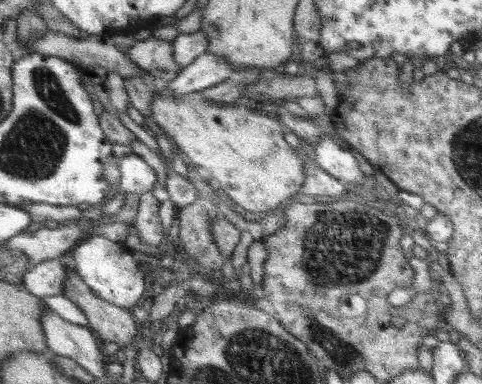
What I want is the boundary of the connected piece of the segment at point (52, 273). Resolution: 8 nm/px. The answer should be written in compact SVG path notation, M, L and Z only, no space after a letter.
M59 259L42 261L25 274L23 285L32 294L39 297L51 297L56 294L63 294L66 288L68 268Z

